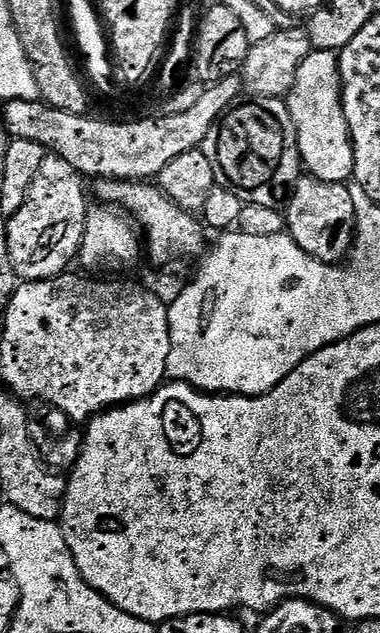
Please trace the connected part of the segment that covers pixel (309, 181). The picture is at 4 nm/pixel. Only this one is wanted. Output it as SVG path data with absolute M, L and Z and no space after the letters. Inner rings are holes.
M307 174L301 175L286 205L287 235L298 242L306 254L327 264L339 265L354 247L355 231L356 207L351 187L348 184L322 182Z

